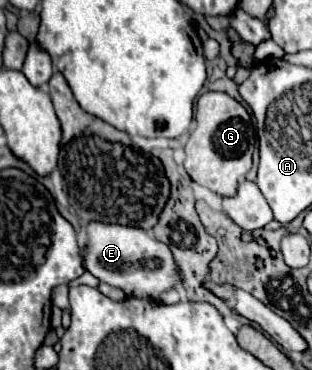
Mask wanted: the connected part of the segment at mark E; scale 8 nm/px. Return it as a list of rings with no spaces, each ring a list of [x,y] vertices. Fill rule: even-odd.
[[[88,223],[86,225],[88,243],[86,243],[86,267],[102,283],[118,287],[126,297],[156,299],[162,291],[170,291],[176,283],[182,281],[180,269],[172,257],[172,251],[150,237],[140,227],[122,227],[108,223]]]

